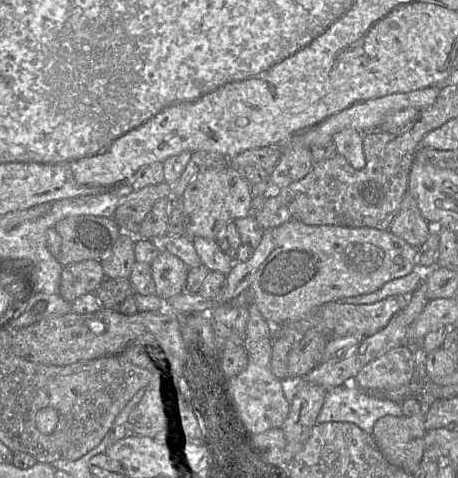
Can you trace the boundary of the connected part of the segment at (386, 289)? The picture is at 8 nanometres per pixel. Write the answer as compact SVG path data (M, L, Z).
M415 268L406 276L385 283L375 292L339 299L337 302L349 304L372 304L392 295L410 295L421 284L423 271Z

